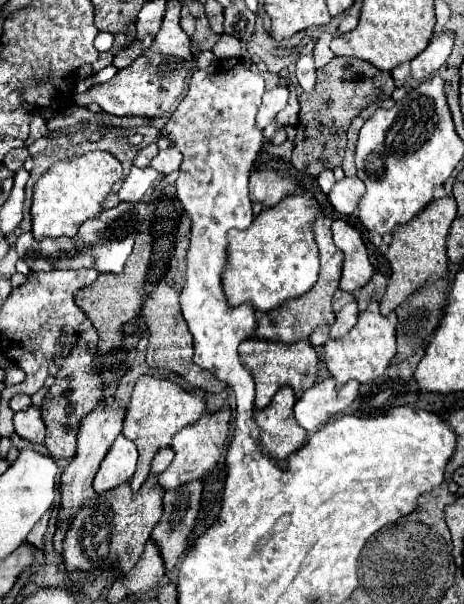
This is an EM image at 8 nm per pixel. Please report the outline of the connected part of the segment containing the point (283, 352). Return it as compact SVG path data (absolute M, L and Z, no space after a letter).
M256 337L248 339L246 343L240 345L240 361L242 365L250 371L250 375L254 377L256 383L256 409L264 409L274 393L280 387L292 387L296 399L300 399L304 395L306 389L310 389L316 381L316 365L318 365L318 355L314 351L314 347L310 345L310 341L298 341L294 345L286 345L286 343L274 343L274 341L260 341Z

